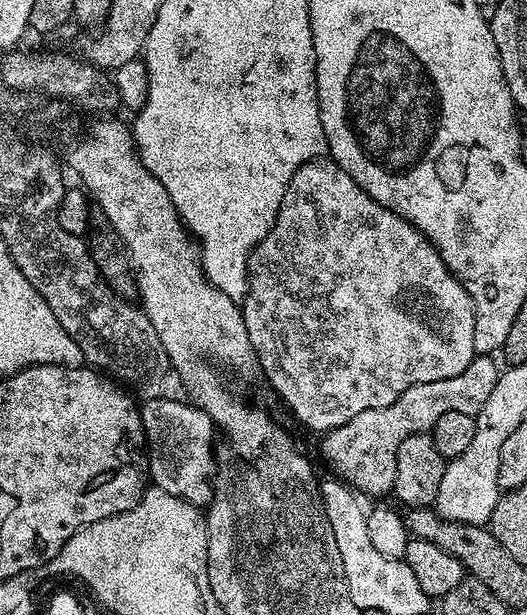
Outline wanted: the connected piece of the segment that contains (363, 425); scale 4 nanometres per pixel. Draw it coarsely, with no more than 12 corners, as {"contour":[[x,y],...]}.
{"contour":[[501,371],[461,374],[409,386],[322,437],[323,456],[364,497],[395,486],[405,438],[457,410],[474,416]]}

